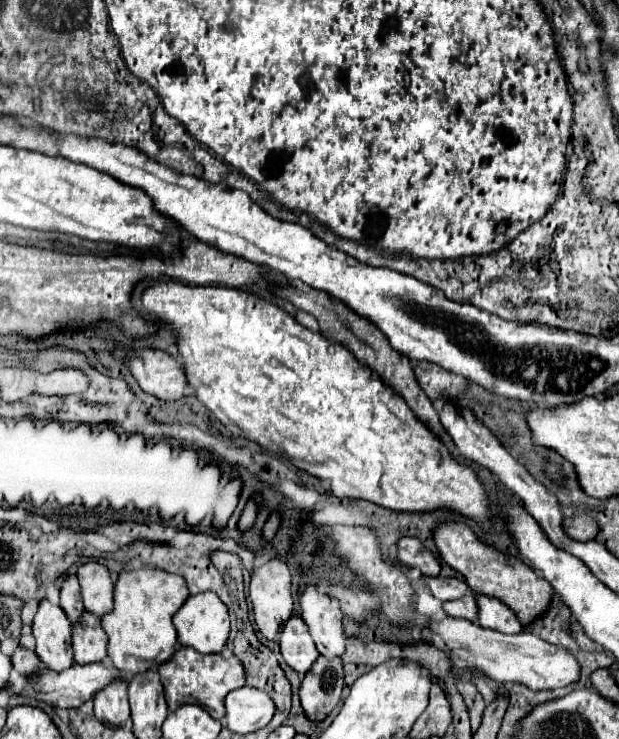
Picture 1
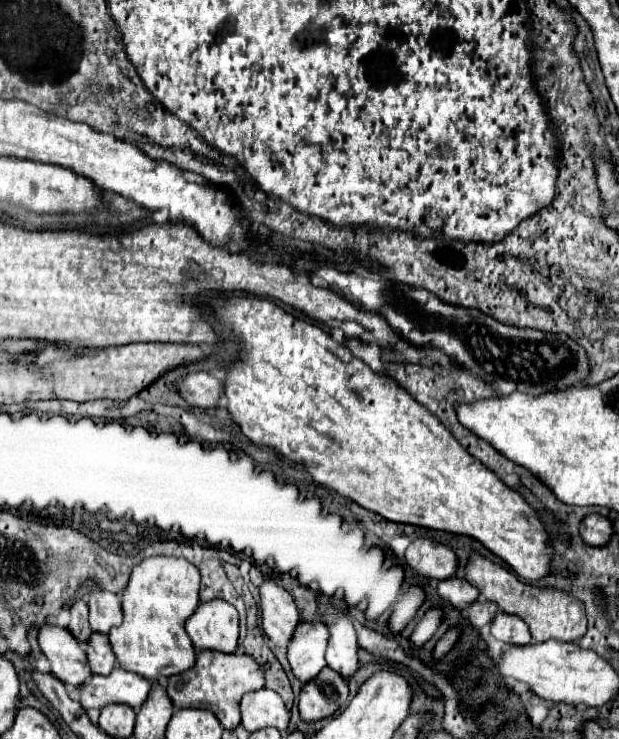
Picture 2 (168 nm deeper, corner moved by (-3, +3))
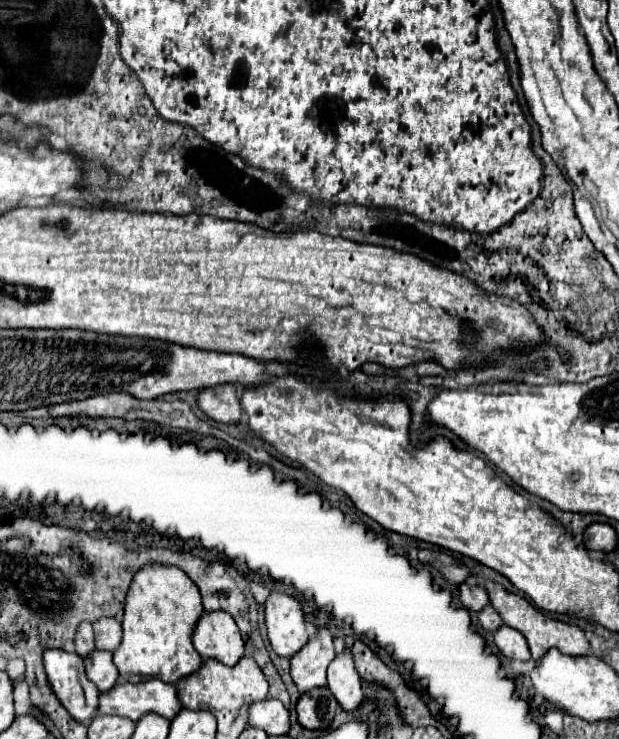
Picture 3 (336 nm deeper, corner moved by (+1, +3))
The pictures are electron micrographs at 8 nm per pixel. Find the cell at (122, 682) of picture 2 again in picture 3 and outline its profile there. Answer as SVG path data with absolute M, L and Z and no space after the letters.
M148 680L140 684L122 682L112 690L112 694L100 694L100 714L126 716L138 722L144 714L158 714L172 720L182 710L178 690L174 684L160 680Z

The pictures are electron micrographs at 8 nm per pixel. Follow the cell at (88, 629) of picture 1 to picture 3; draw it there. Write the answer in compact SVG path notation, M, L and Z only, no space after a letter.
M94 650L92 656L86 658L86 674L100 692L112 690L118 682L118 670L112 662L112 654L102 650Z

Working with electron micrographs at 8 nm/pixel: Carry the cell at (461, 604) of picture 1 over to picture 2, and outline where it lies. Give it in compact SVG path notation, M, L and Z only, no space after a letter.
M476 600L470 606L462 608L462 616L466 620L470 620L470 624L474 628L480 628L484 624L490 624L492 618L496 616L496 612L498 612L498 606L492 604L490 600Z

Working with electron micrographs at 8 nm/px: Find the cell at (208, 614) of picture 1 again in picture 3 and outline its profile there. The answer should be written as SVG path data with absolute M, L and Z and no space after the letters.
M204 612L196 624L192 640L204 660L214 658L226 666L236 666L244 656L242 634L228 612Z

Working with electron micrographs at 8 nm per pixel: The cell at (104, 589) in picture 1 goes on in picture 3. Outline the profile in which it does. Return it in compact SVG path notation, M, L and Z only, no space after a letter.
M102 618L92 624L96 634L96 648L114 652L122 640L122 626L118 618Z

